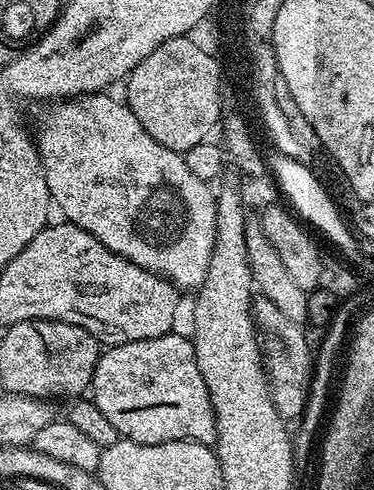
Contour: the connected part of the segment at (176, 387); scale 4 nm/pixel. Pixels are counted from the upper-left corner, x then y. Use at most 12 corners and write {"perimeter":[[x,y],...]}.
{"perimeter":[[194,346],[107,347],[92,398],[137,444],[216,434]]}

